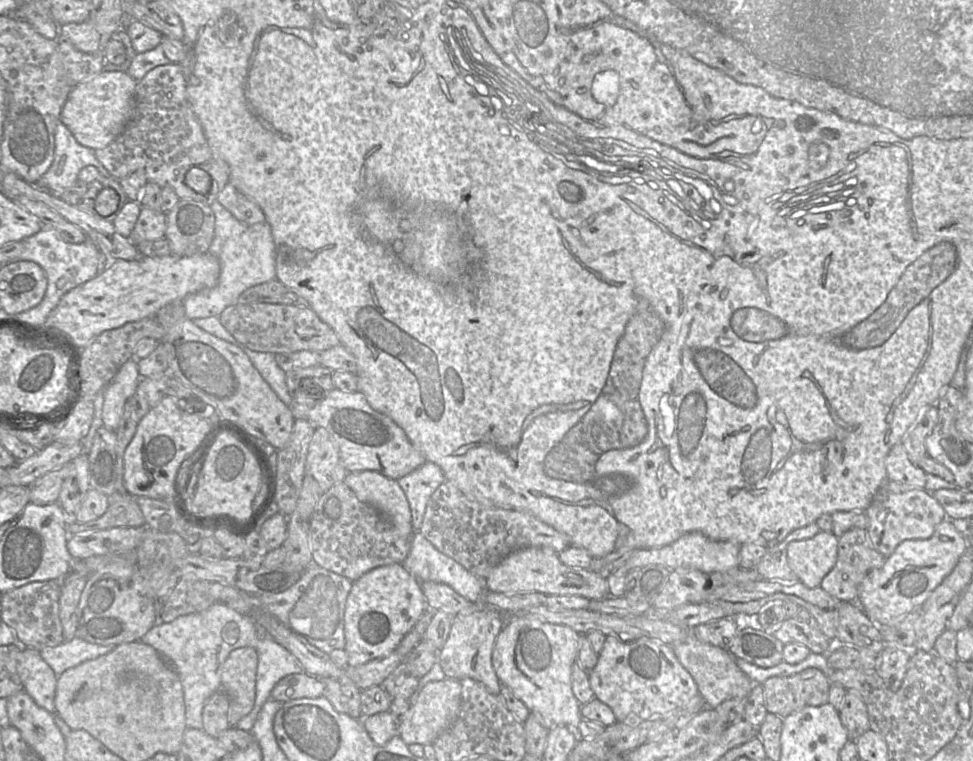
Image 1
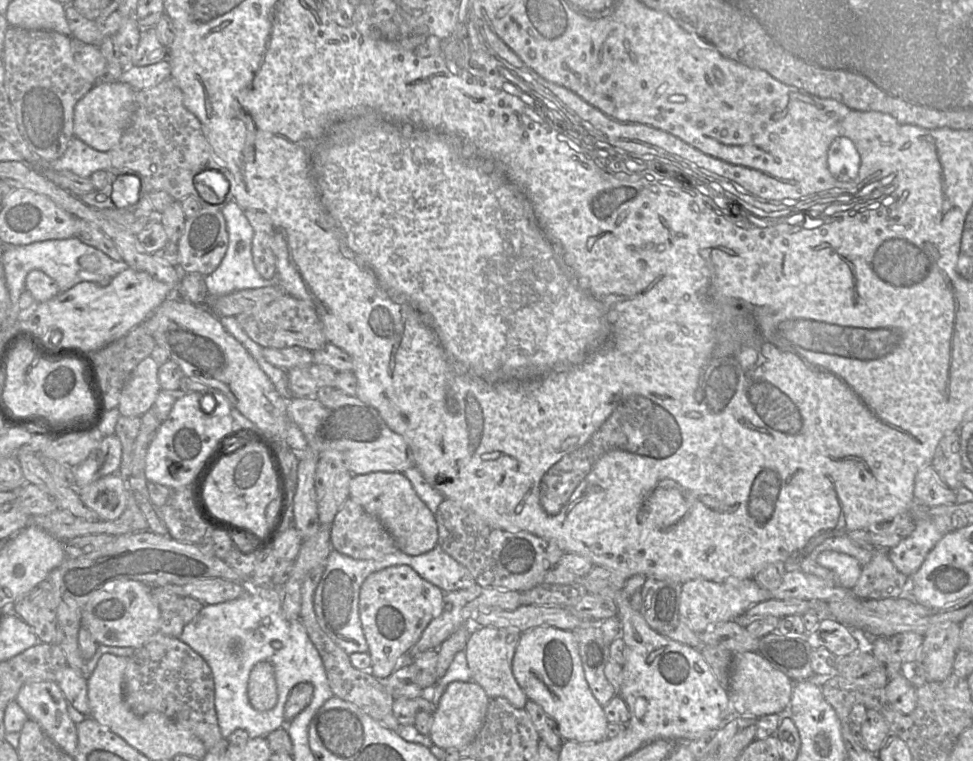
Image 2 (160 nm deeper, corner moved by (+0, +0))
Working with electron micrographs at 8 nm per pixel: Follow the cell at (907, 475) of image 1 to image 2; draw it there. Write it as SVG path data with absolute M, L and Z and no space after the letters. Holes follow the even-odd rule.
M931 465L923 467L916 474L914 496L928 507L957 503L955 491L942 481Z

